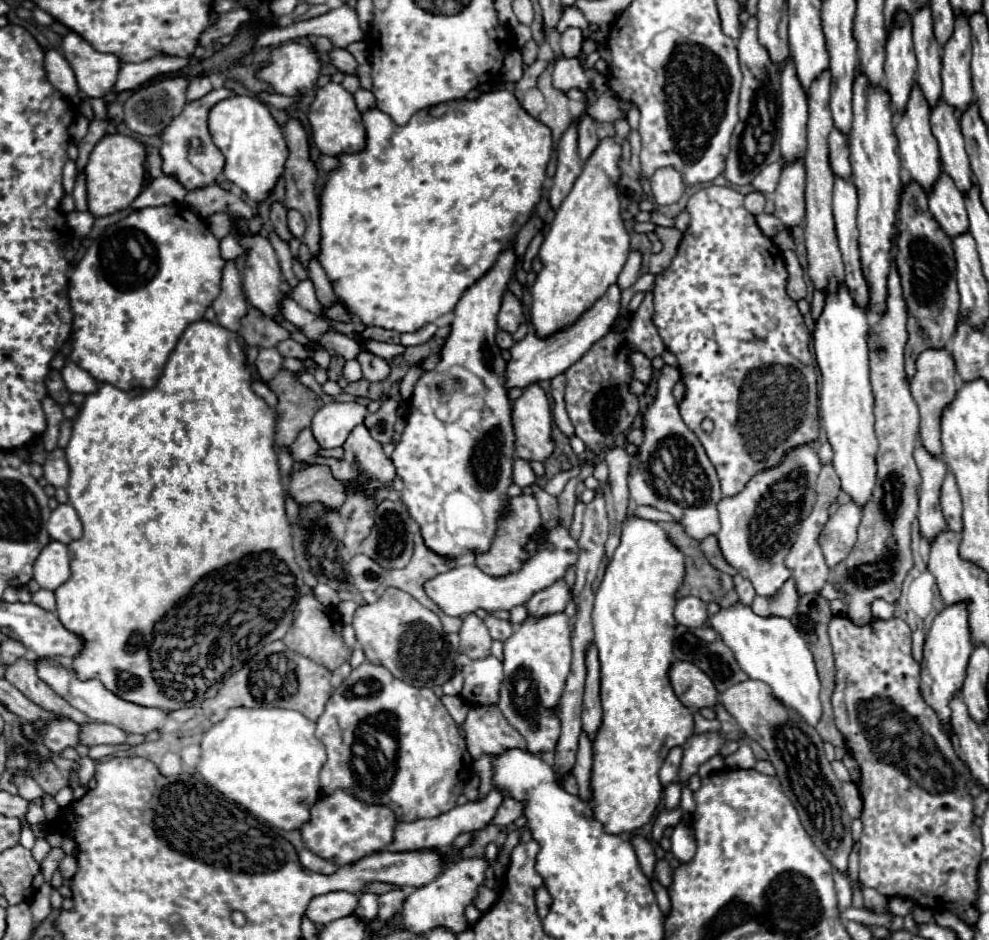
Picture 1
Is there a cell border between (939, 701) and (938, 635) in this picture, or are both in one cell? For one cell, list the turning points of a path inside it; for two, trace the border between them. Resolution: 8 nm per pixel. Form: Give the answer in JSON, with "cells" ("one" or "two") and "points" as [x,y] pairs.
{"cells":"one","points":[[941,681]]}

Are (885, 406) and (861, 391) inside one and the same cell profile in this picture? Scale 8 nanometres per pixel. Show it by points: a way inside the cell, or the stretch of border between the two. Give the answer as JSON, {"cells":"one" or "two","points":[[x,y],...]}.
{"cells":"two","points":[[875,485],[877,481],[876,455],[879,449],[879,441],[875,434],[875,395],[870,381],[869,332],[871,331],[871,323]]}

